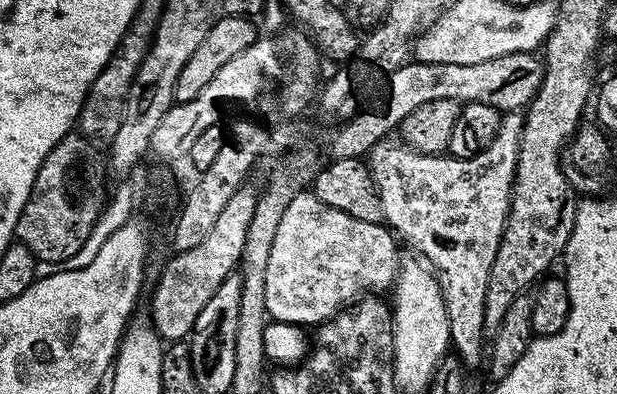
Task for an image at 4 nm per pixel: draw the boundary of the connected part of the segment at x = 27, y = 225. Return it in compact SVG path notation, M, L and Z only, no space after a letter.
M72 131L63 137L41 163L33 191L17 219L18 244L31 249L36 261L63 261L81 250L89 239L105 204L103 176L109 169L88 138Z

